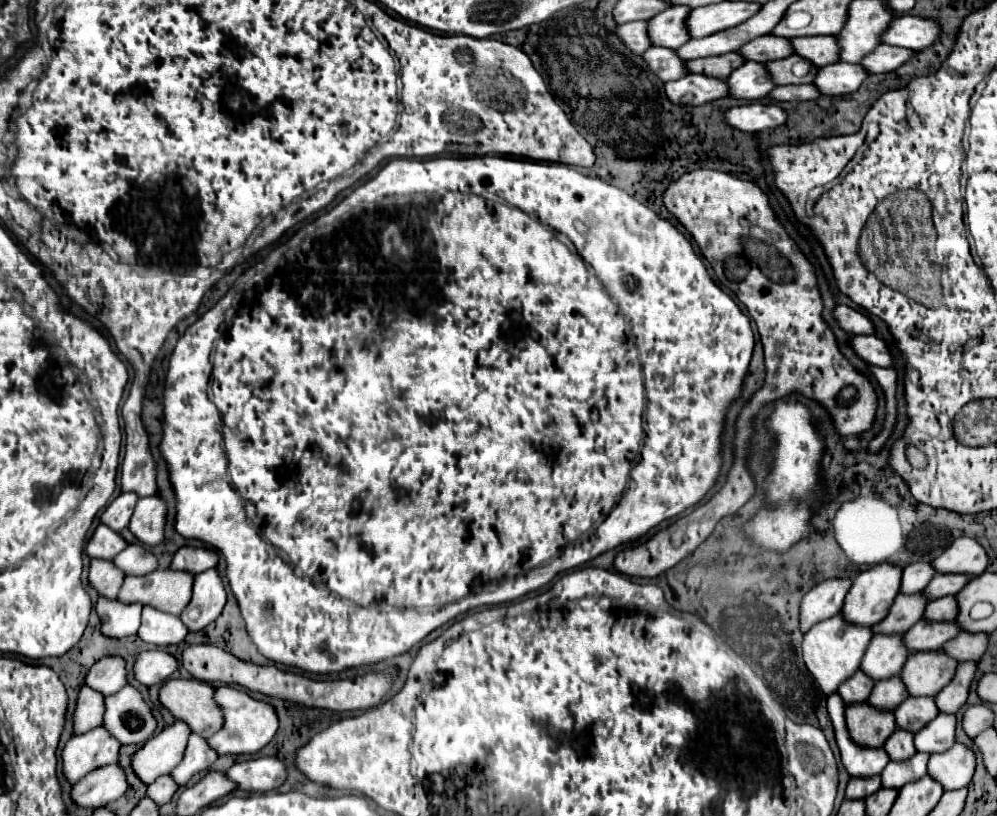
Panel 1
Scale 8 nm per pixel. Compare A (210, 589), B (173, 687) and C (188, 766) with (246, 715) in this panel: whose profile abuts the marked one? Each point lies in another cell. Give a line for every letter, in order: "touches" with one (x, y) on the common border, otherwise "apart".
A: apart
B: touches (223, 714)
C: touches (212, 746)

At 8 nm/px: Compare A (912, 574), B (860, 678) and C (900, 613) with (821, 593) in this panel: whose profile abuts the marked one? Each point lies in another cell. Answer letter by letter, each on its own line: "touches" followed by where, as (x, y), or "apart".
A: apart
B: apart
C: apart

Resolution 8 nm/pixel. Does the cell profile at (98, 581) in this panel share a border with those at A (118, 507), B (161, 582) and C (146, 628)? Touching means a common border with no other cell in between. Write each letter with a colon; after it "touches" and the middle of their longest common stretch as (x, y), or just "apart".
A: apart
B: touches (120, 587)
C: apart

